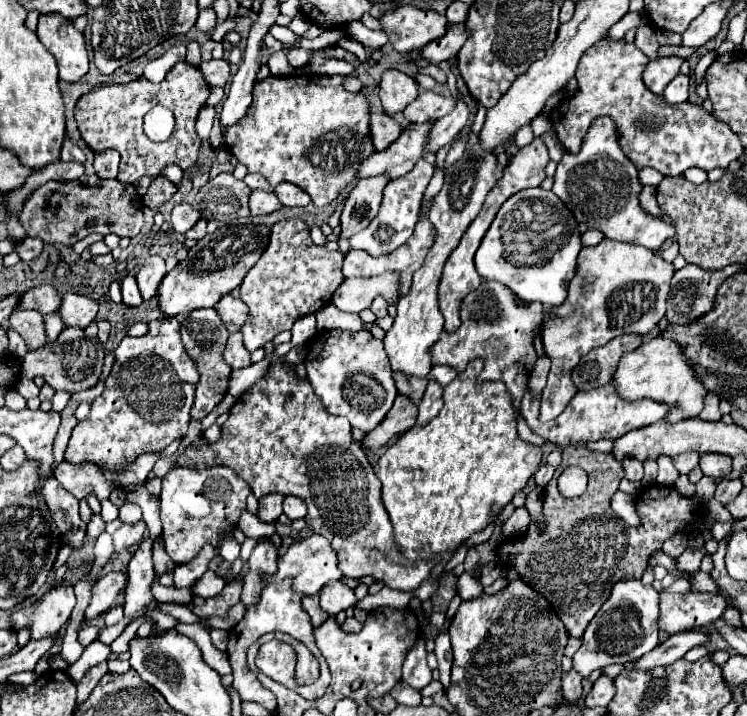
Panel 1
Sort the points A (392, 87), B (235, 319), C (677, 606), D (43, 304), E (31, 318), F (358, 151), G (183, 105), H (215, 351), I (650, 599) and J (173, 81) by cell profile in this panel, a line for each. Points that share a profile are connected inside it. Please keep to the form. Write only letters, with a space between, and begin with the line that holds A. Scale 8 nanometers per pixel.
A
B
C
D
E
F
G J
H
I

